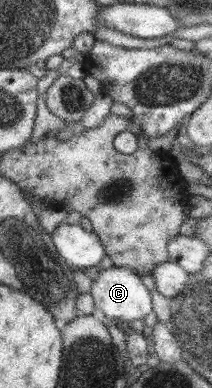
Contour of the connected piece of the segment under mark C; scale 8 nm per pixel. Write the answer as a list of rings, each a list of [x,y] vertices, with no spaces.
[[[108,267],[96,269],[92,276],[89,292],[95,308],[101,310],[106,318],[124,320],[130,323],[133,320],[143,320],[152,312],[152,304],[149,290],[142,285],[140,277],[128,267]]]

